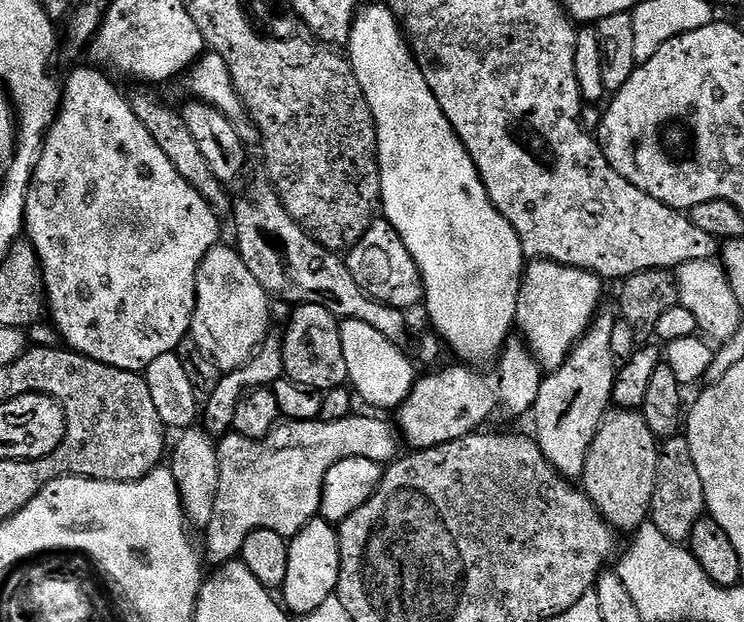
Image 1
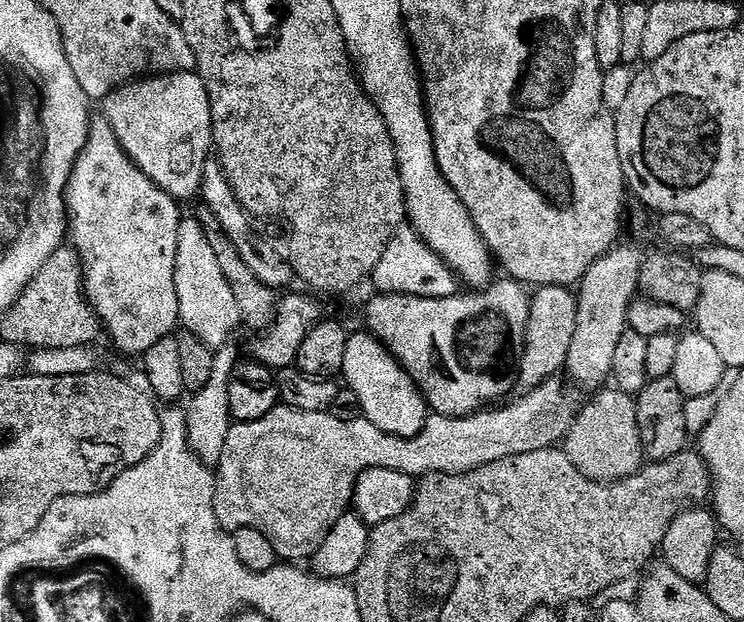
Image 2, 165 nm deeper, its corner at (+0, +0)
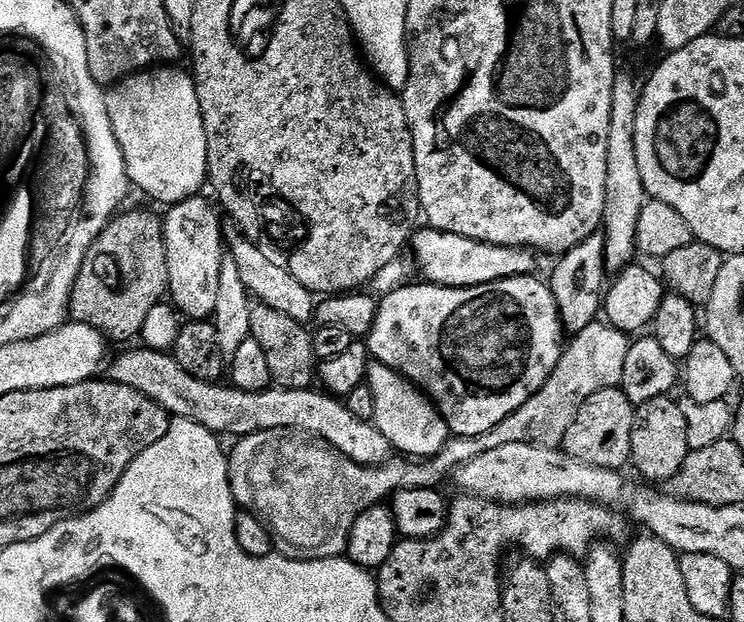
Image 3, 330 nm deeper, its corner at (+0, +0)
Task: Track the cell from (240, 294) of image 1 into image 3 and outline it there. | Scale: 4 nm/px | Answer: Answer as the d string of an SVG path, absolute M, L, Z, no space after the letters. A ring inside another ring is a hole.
M204 194L179 201L163 213L164 245L166 246L166 266L168 267L168 296L177 313L183 314L189 321L208 320L214 306L218 306L218 274L226 255L221 213L217 205L207 200Z

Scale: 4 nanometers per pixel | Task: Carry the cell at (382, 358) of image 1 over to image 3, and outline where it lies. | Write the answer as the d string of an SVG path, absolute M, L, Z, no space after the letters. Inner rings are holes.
M374 362L369 365L366 382L374 394L373 424L395 451L398 449L402 451L399 453L407 457L424 460L436 456L448 444L452 436L449 424L442 418L435 404L400 372Z

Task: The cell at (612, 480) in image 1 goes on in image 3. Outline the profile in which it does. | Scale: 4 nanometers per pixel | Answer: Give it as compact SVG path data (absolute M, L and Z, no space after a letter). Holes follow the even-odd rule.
M623 387L598 390L598 394L590 394L590 398L586 398L582 410L578 410L574 422L570 422L570 430L566 430L566 438L562 445L563 451L569 452L574 458L590 466L623 469L625 467L623 464L627 465L632 459L632 435L635 421L636 408L630 402L630 398L626 398Z

